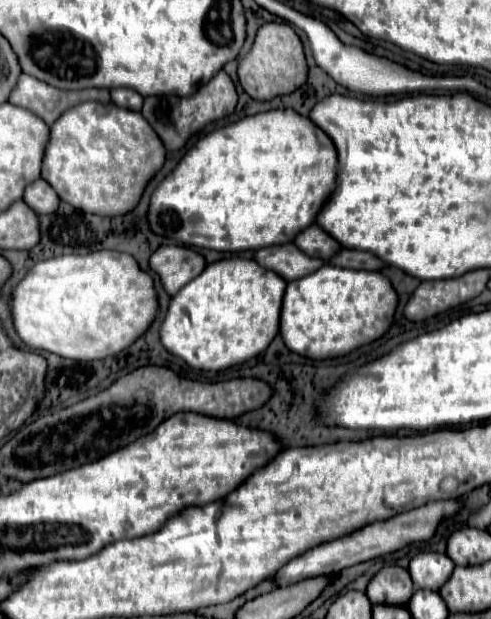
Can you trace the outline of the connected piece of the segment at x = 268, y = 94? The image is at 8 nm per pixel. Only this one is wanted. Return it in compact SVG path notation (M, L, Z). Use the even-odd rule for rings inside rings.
M266 22L266 24L262 24L256 32L256 38L254 38L254 44L252 44L250 52L238 64L238 80L240 80L242 88L256 100L270 100L274 96L294 92L296 88L300 88L306 82L306 72L308 72L308 68L306 68L302 42L300 42L298 34L284 22Z

